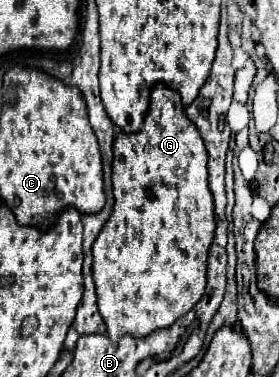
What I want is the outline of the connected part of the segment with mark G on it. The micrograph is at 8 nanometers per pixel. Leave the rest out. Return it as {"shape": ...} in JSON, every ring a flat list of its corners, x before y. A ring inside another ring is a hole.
{"shape":[[155,86,145,128,137,134,121,132,115,138,113,154,115,206,93,244,97,304,111,340,125,334,143,338,155,330,173,326,205,294,207,254,215,238,215,206,207,184,207,150,199,130,185,116,181,96,167,86]]}

